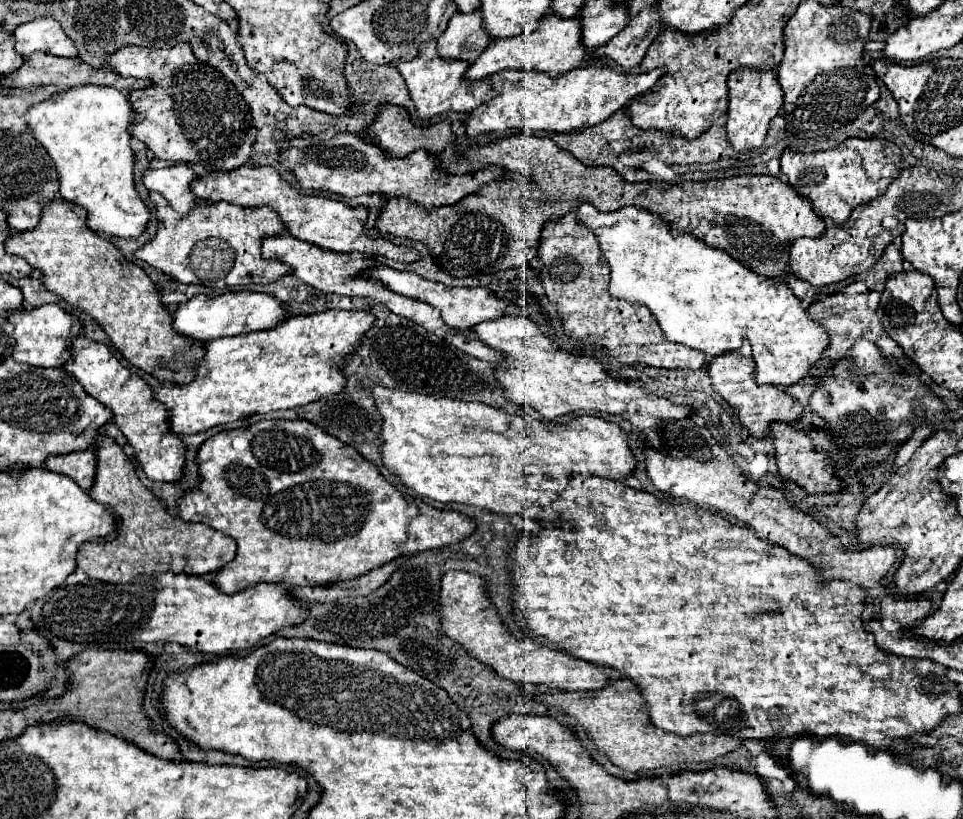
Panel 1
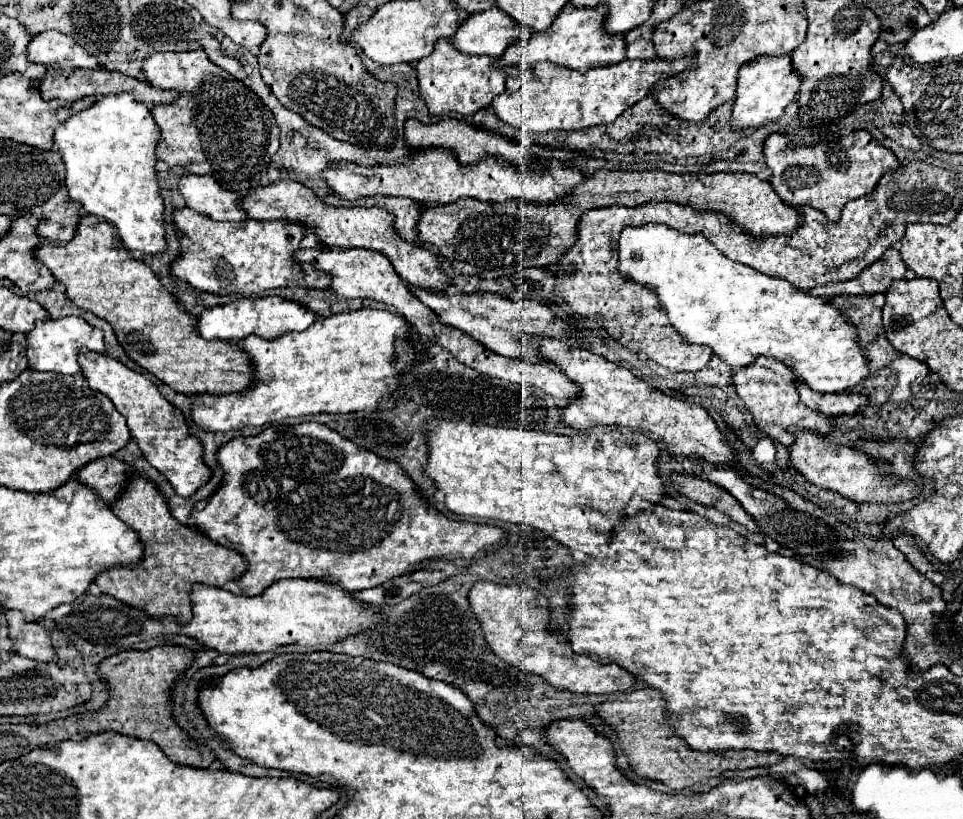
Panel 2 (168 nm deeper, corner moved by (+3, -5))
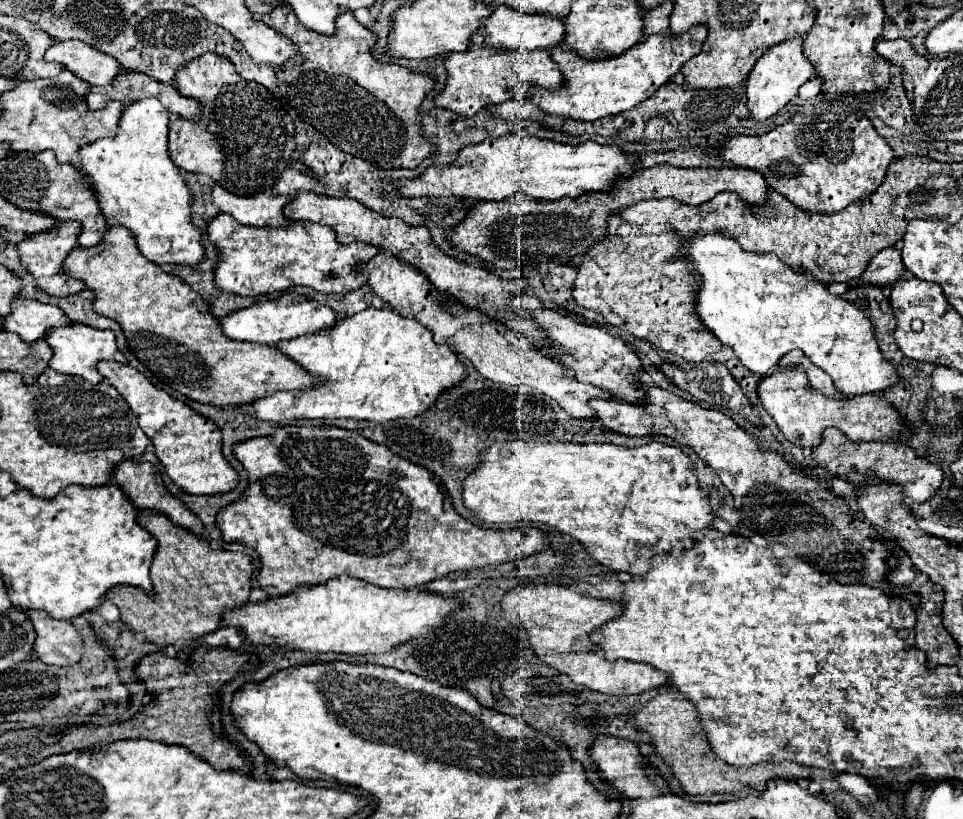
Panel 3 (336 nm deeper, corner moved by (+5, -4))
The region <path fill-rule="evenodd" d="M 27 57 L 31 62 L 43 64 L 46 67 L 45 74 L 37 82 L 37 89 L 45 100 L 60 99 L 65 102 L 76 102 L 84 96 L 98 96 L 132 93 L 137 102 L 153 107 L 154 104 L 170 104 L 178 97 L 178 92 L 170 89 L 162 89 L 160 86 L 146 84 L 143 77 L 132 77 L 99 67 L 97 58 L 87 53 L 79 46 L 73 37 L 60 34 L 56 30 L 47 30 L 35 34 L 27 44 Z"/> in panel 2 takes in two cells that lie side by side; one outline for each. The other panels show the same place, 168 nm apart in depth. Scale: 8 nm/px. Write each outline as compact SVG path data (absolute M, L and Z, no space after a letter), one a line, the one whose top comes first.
M56 30L35 34L26 49L27 57L31 62L43 64L45 67L56 64L66 73L76 68L99 68L97 58L87 53L73 37L60 34Z
M56 64L46 67L45 74L36 85L41 97L45 100L60 99L65 102L76 102L84 96L98 96L120 94L120 93L132 93L137 102L146 104L147 107L153 107L154 104L170 104L178 97L178 92L170 89L162 89L160 86L155 87L153 85L146 84L143 77L132 77L120 74L120 72L114 72L107 70L106 68L94 68L94 69L79 69L76 68L70 73L64 72L61 68L58 68Z

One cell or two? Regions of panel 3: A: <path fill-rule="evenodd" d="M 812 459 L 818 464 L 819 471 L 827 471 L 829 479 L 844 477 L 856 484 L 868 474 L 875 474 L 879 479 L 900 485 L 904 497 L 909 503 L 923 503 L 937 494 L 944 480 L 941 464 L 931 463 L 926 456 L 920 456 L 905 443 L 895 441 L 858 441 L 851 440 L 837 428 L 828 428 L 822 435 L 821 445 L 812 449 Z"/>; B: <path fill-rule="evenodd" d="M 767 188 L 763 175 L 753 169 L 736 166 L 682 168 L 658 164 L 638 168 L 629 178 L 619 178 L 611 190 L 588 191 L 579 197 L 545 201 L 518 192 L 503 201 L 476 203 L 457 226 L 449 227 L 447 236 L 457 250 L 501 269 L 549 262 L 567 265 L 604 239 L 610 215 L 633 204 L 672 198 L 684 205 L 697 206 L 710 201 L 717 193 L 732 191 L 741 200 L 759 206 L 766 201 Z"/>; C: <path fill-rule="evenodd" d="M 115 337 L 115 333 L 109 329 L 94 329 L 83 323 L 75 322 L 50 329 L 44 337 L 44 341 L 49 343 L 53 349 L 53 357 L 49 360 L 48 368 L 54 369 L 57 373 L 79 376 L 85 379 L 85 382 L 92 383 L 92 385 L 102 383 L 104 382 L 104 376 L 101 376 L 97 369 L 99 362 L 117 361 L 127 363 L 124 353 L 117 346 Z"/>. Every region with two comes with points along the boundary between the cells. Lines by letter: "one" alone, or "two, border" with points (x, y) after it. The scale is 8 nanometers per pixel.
A: one
B: one
C: one

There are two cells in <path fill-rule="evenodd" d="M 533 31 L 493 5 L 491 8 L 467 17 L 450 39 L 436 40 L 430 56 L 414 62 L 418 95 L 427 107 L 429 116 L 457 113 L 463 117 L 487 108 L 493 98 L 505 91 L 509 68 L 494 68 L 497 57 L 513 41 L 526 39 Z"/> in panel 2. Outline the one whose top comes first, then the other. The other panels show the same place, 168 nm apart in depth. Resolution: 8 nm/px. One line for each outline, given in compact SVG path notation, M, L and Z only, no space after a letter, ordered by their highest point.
M493 5L467 17L450 39L456 50L468 56L501 57L513 41L526 39L533 31Z
M451 39L436 40L430 56L414 62L418 95L427 107L429 116L457 113L463 117L487 108L493 98L505 91L505 80L511 74L509 68L494 68L496 58L468 56L454 48Z

